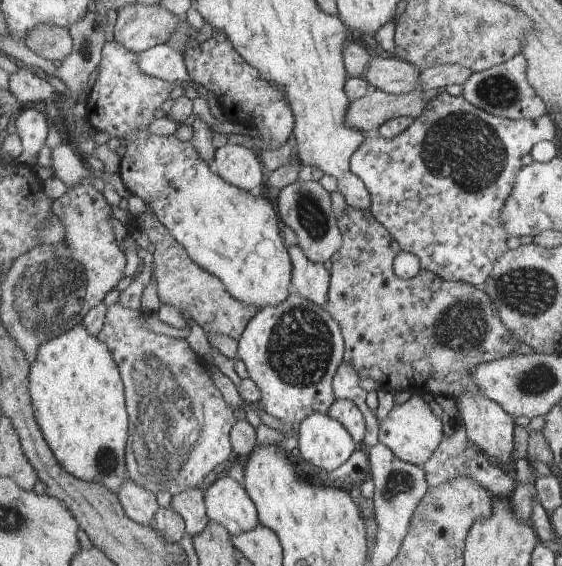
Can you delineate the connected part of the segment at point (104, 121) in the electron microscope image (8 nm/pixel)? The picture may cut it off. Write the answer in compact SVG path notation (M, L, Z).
M116 39L105 44L102 62L98 67L96 84L87 97L88 121L99 132L112 135L125 150L120 161L120 175L125 187L145 201L145 205L161 223L183 244L201 267L216 275L225 285L233 299L257 307L279 307L293 292L293 261L285 244L279 225L280 216L273 203L259 192L247 192L213 173L208 161L201 158L199 150L191 141L180 141L173 134L158 135L149 132L155 121L155 109L173 93L173 83L146 74L140 65L140 54L129 50Z

